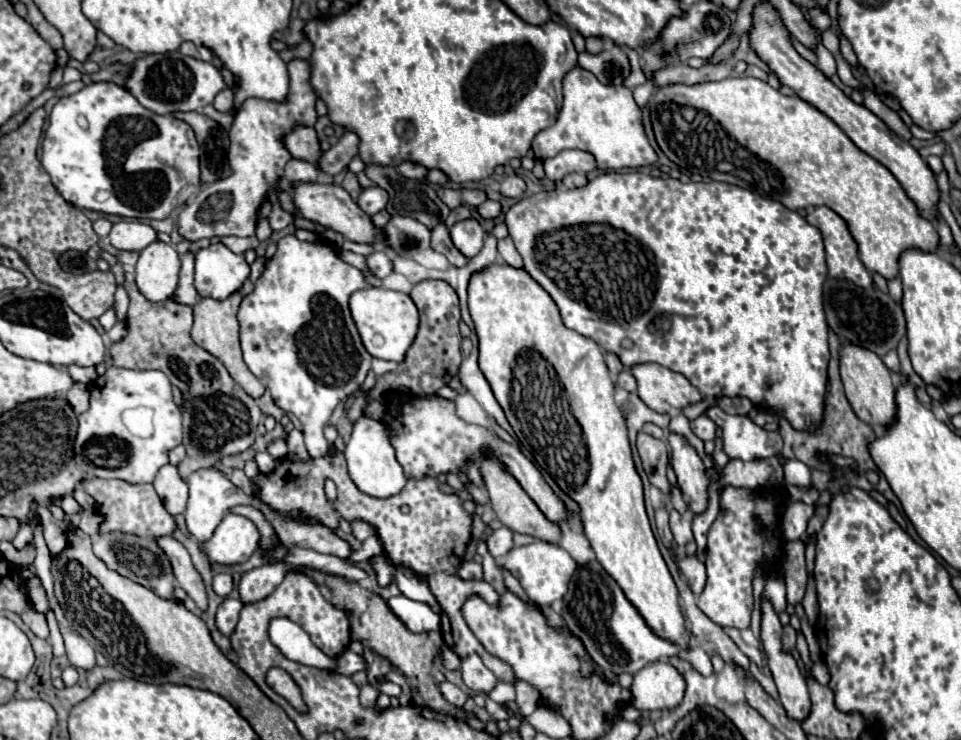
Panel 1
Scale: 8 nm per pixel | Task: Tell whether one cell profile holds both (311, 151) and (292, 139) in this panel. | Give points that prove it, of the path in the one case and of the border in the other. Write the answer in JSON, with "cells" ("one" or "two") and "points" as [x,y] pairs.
{"cells":"one","points":[[299,150]]}

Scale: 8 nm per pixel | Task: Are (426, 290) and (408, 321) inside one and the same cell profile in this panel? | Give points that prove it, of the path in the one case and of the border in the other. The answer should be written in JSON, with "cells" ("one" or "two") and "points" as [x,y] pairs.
{"cells":"two","points":[[399,363],[405,360],[406,354],[414,343],[419,330],[418,308],[412,302],[409,294]]}

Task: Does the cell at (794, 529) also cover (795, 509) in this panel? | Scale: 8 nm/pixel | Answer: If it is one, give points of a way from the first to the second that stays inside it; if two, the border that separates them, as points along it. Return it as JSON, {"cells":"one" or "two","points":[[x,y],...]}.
{"cells":"one","points":[[786,524]]}

